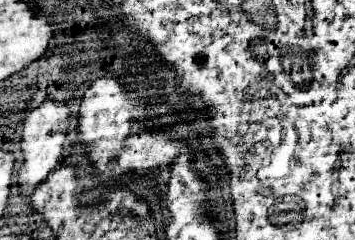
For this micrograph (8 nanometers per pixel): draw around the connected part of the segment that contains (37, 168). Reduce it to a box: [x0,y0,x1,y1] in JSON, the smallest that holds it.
[17,99,71,200]

